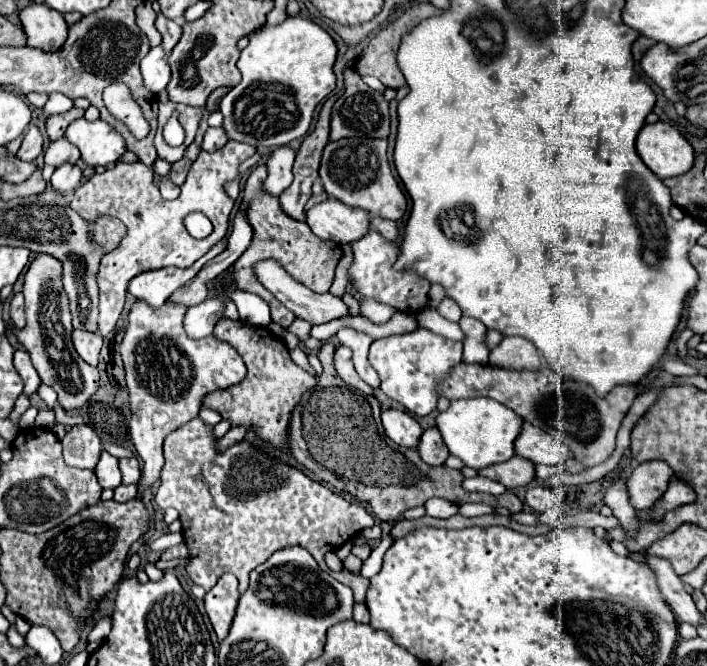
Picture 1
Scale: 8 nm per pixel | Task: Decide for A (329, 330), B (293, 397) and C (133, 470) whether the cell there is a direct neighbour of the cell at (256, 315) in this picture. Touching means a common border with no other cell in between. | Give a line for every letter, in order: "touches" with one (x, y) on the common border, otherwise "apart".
A: apart
B: touches (253, 323)
C: apart

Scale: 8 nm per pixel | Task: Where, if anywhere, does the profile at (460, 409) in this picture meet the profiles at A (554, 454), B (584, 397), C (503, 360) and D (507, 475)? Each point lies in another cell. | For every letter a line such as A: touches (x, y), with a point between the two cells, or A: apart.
A: touches (517, 437)
B: touches (493, 400)
C: apart
D: touches (496, 462)

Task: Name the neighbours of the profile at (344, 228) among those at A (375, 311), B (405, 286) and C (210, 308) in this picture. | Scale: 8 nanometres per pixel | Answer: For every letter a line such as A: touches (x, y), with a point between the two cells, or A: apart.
A: apart
B: touches (361, 237)
C: apart

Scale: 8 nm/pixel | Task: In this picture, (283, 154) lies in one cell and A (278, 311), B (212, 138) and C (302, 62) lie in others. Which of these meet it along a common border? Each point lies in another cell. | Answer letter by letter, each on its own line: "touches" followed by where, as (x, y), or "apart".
A: touches (265, 179)
B: apart
C: touches (279, 146)

